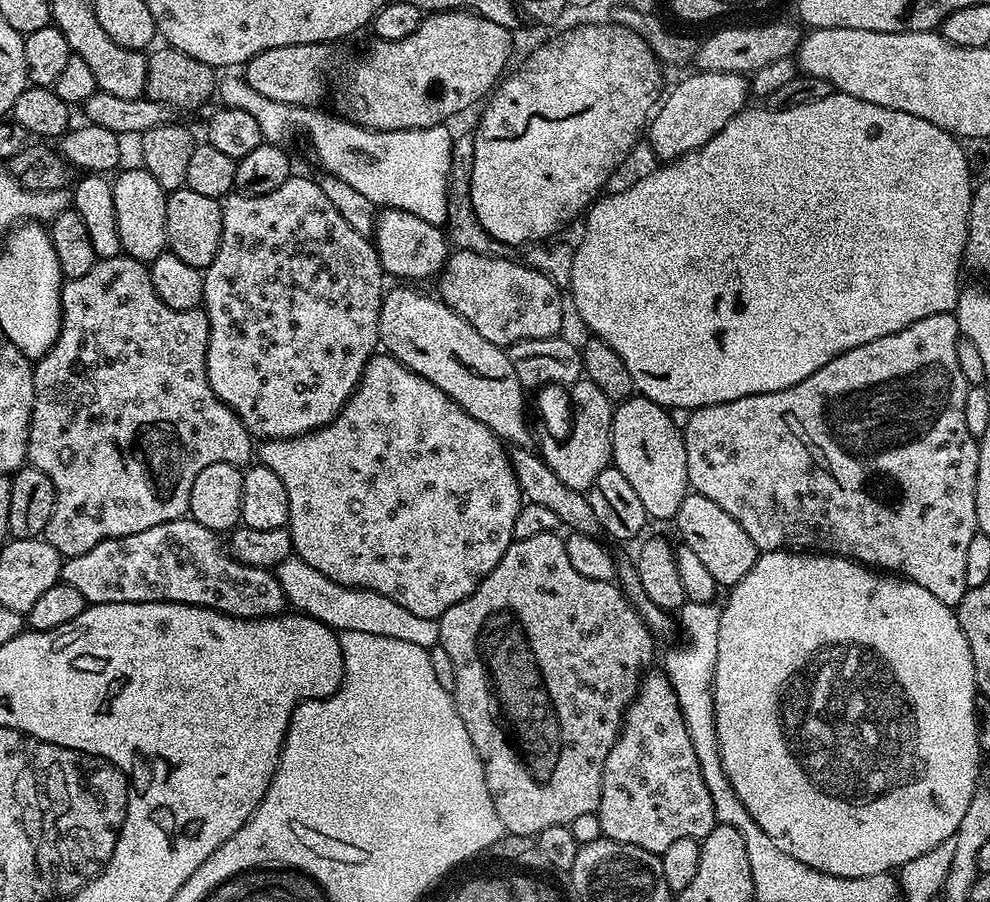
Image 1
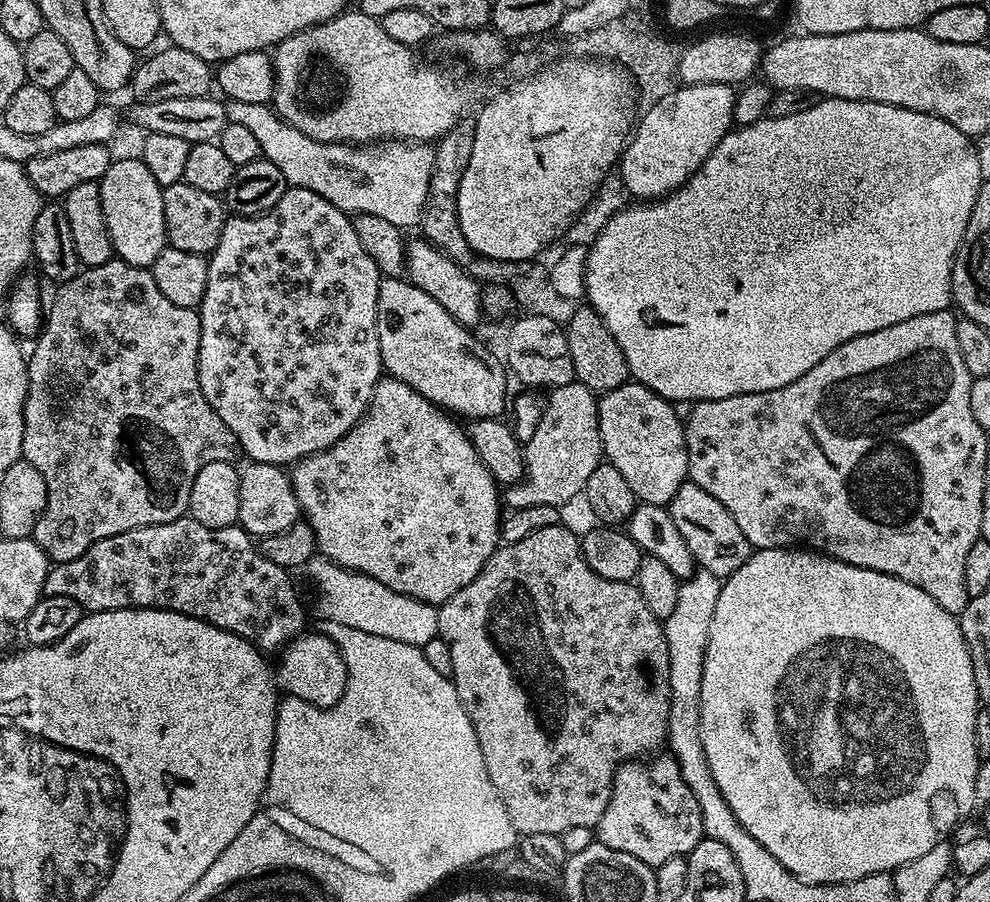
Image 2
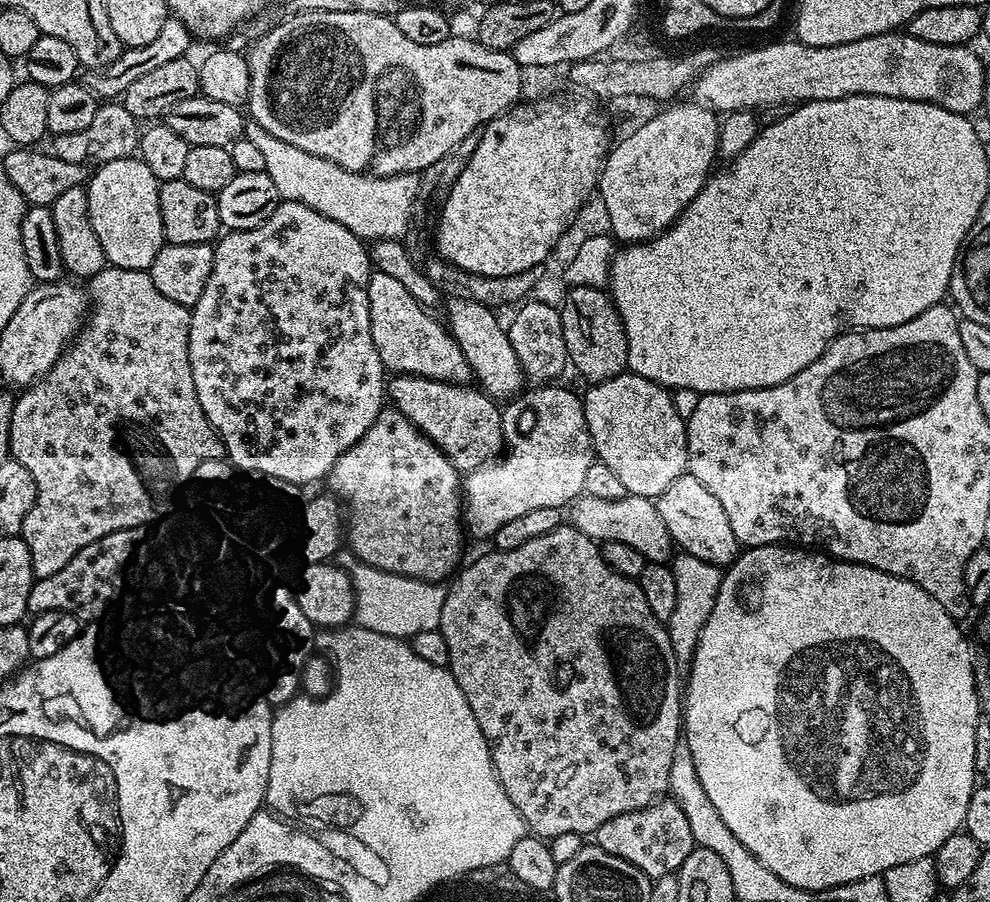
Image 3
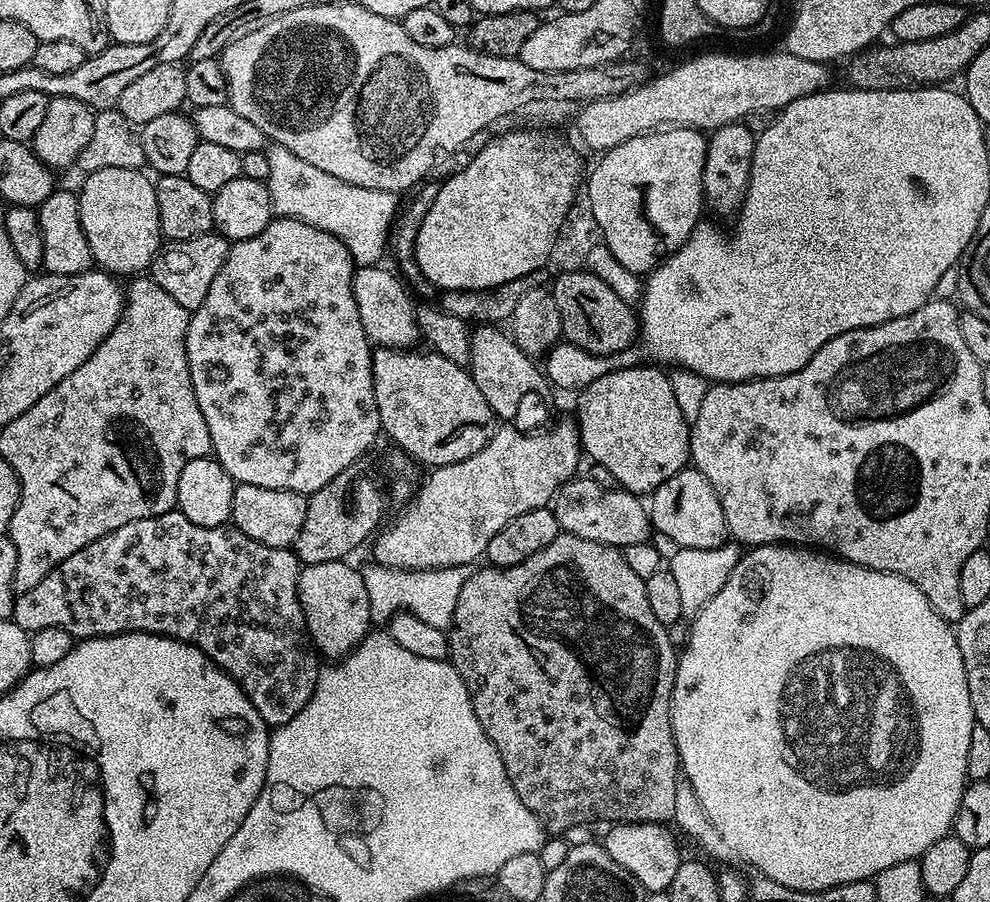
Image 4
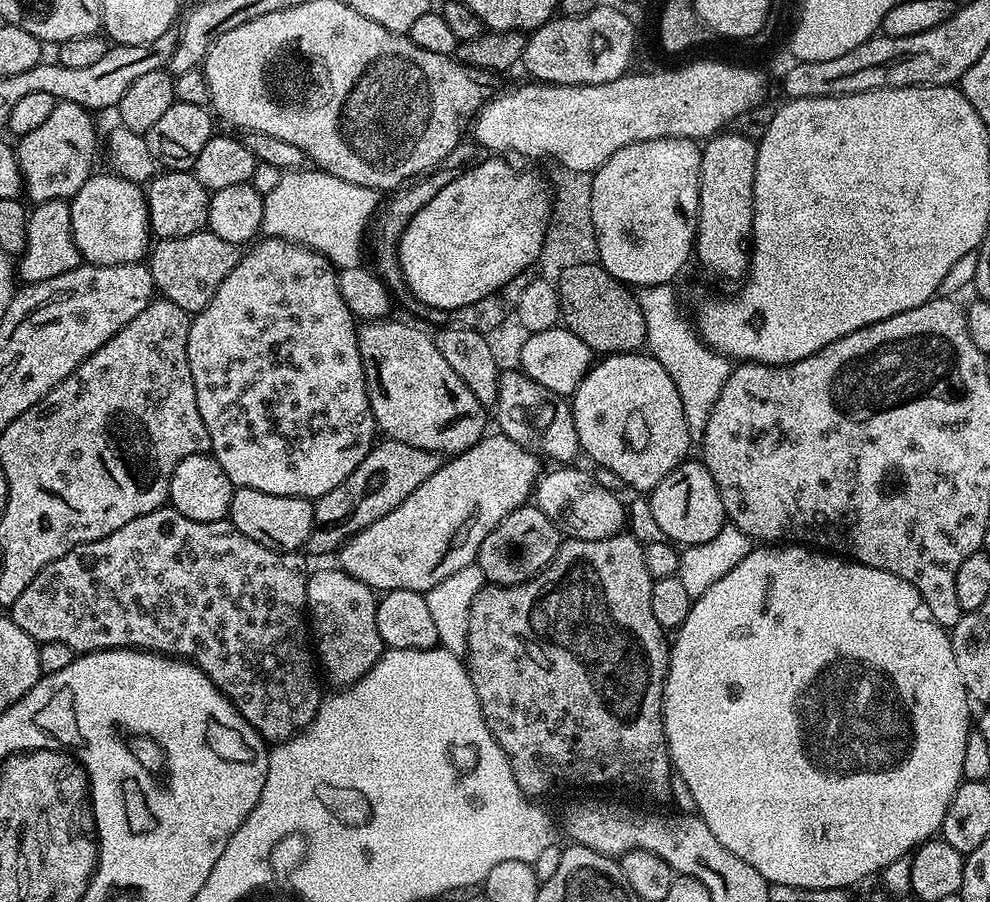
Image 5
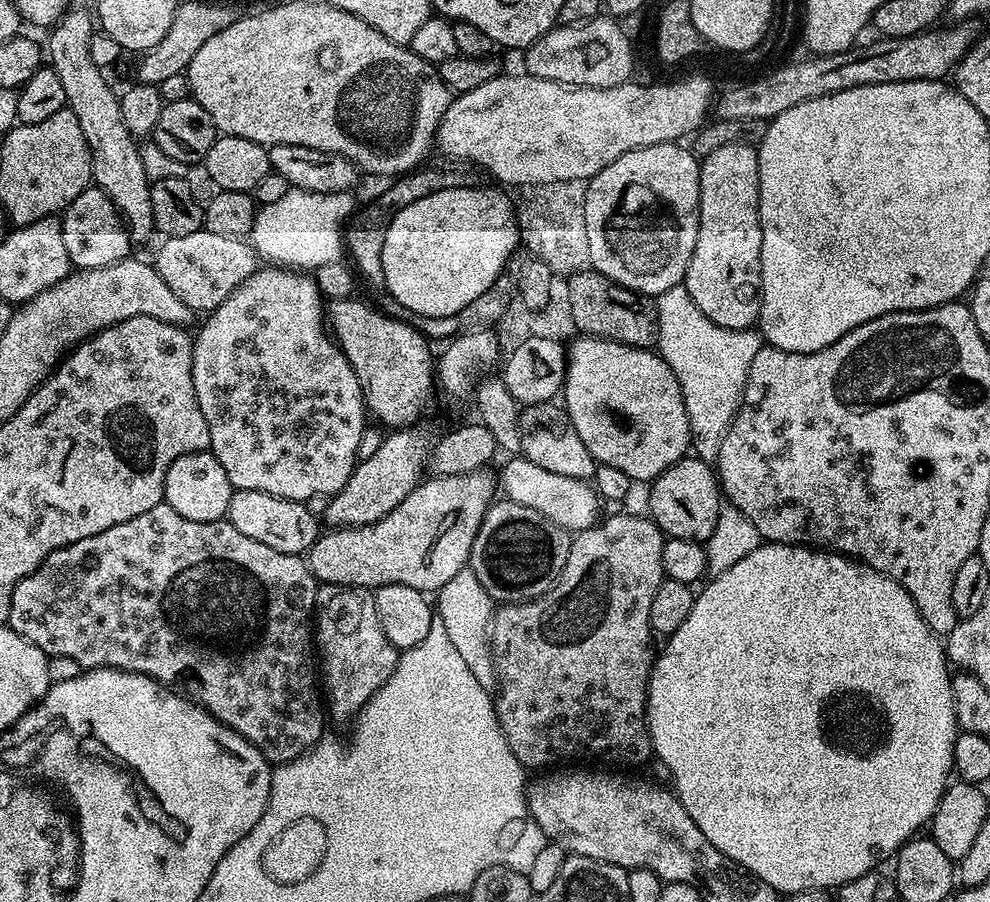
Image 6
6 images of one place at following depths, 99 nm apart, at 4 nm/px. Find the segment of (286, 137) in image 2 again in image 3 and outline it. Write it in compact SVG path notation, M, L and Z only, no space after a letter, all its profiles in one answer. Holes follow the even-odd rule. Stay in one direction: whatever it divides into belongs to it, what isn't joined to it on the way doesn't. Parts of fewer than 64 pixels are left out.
M251 122L245 123L244 135L258 146L266 162L266 174L274 182L281 200L293 200L318 210L318 214L326 214L326 218L334 218L334 222L342 222L346 230L350 230L362 241L399 240L407 237L408 223L412 220L412 207L416 204L416 195L420 192L421 177L414 172L403 172L397 176L373 176L366 172L351 172L326 158L318 158L318 154L306 154L306 150L298 150L298 146L290 146L290 142L282 142L282 138L274 138L262 126Z

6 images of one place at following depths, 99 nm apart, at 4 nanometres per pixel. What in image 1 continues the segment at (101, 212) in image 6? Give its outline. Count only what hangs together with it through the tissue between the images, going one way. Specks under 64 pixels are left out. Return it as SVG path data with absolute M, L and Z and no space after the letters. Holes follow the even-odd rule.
M142 166L126 168L112 180L114 214L118 218L120 247L125 256L151 262L162 255L168 246L168 235L166 234L166 202L168 198L162 190L162 186L158 186L154 174L150 174Z

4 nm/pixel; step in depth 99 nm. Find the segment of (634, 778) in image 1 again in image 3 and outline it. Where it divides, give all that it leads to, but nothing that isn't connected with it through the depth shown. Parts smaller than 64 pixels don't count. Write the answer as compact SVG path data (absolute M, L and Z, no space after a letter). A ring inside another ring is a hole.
M671 798L661 799L649 808L628 811L603 823L594 834L594 842L607 853L638 866L638 870L649 878L679 873L682 862L686 862L694 847L690 822L686 822L686 814L682 814Z

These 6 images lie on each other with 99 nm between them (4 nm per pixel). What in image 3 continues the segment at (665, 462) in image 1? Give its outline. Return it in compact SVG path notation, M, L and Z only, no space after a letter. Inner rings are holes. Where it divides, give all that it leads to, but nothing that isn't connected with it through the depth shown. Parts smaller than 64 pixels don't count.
M626 370L621 376L598 382L587 390L589 392L585 391L582 399L595 459L610 466L610 471L621 480L622 486L626 486L628 495L658 497L662 494L662 490L666 490L666 486L670 486L670 482L674 482L674 478L687 473L686 430L688 425L682 417L678 416L678 411L674 410L672 392L669 389Z

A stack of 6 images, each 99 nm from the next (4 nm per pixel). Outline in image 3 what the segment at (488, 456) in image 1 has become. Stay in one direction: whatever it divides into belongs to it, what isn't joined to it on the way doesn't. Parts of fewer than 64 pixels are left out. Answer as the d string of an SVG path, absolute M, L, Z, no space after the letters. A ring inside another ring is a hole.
M385 406L380 411L374 426L334 462L326 484L332 487L331 495L346 505L346 544L362 562L433 582L447 581L457 571L461 563L461 473L397 408Z

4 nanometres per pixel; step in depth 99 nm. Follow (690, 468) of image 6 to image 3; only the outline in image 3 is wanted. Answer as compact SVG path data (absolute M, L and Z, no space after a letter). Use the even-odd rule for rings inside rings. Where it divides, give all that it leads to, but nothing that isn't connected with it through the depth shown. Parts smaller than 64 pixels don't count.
M687 474L674 478L674 482L670 482L670 486L666 486L666 490L662 490L662 494L655 497L655 502L658 514L662 514L662 522L666 522L666 530L670 530L673 545L681 553L702 558L702 562L721 566L730 566L736 561L742 546L738 538L734 538L734 530L730 530L730 518L726 518L726 510L722 510L722 502L718 502L718 498L714 498L714 494L710 494L710 490L706 490L706 486L698 482L698 478Z

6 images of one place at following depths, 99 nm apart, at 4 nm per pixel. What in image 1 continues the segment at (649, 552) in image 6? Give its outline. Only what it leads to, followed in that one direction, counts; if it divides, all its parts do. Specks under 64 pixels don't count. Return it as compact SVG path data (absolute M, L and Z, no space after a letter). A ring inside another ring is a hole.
M560 532L538 534L535 538L513 540L506 554L502 554L498 566L494 566L494 570L490 570L490 574L482 578L479 586L466 598L462 598L462 602L450 606L442 613L438 623L439 647L444 648L446 654L450 654L450 662L454 662L456 709L462 718L462 726L466 726L466 734L470 734L470 742L474 742L474 750L484 767L486 786L490 790L494 810L498 810L498 818L505 833L535 837L550 826L571 826L574 818L581 814L596 812L603 792L603 767L607 755L620 737L624 713L632 703L642 677L646 670L653 667L652 655L656 652L657 644L644 619L625 598L623 590L611 580L594 582L594 578L585 578L584 575L578 574L578 570L574 570L570 557L566 554L564 536Z

